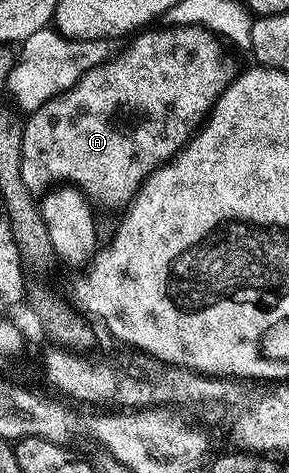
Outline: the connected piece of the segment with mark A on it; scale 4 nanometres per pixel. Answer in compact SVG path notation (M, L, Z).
M179 26L176 29L159 28L154 32L151 30L140 32L131 39L132 47L124 51L110 66L104 66L101 70L93 68L80 79L80 83L72 87L65 94L47 102L31 111L27 115L24 123L24 131L22 132L22 184L26 184L26 188L30 188L32 193L40 196L49 188L57 184L71 184L83 190L85 195L93 203L101 202L104 206L120 206L127 207L128 203L135 198L136 193L140 190L140 185L146 178L149 178L154 171L163 166L165 162L171 162L175 158L177 152L181 150L188 142L189 138L200 129L205 118L212 113L214 104L218 100L218 96L222 96L222 92L228 85L232 83L234 70L228 67L228 58L224 55L225 47L222 45L221 39L215 34L205 30L199 26Z

